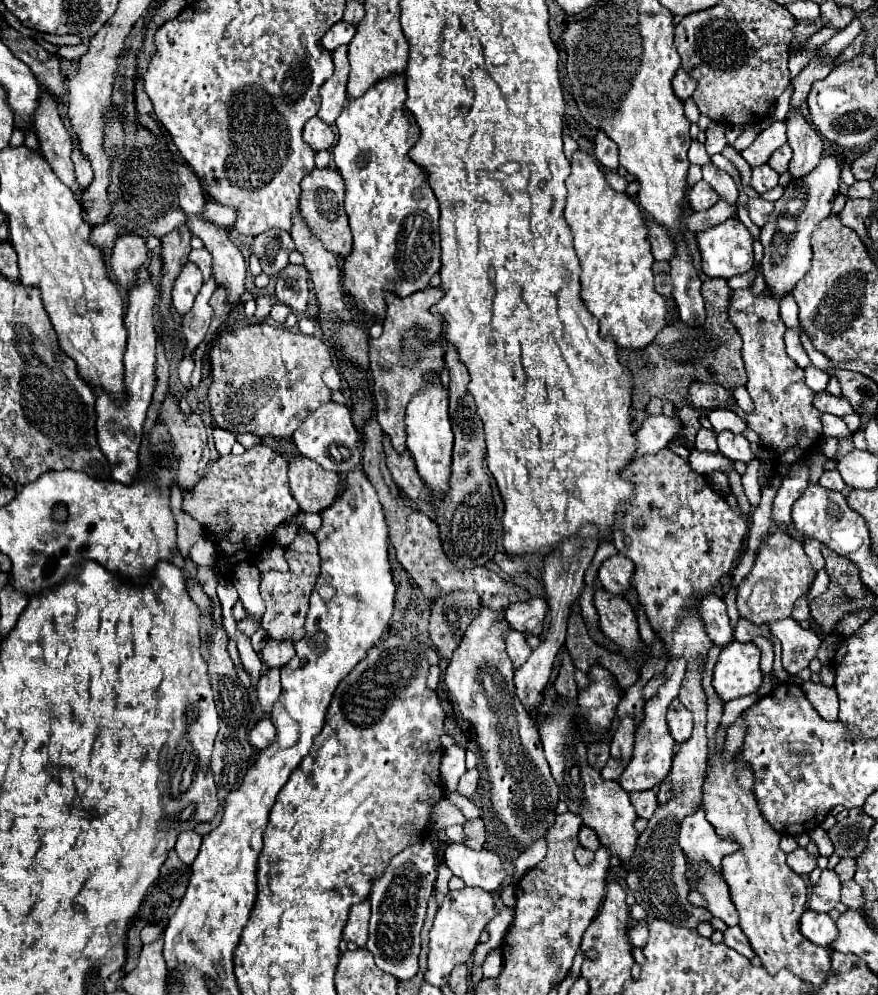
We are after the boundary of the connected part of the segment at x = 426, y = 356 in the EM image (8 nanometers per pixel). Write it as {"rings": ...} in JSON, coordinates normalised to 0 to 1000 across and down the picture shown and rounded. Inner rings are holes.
{"rings":[[[487,288],[467,298],[451,298],[440,294],[442,317],[437,323],[437,333],[431,341],[421,343],[421,371],[426,379],[426,401],[428,401],[428,421],[437,435],[444,437],[446,447],[453,455],[462,451],[462,431],[460,431],[460,411],[469,399],[483,389],[483,377],[490,373],[501,375],[506,367],[506,355],[497,341],[506,341],[503,323],[499,317],[490,315],[490,309],[503,298],[499,288]]]}

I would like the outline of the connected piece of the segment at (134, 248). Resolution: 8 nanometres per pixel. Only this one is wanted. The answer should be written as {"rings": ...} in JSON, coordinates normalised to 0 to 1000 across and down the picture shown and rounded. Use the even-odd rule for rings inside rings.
{"rings":[[[139,234],[132,240],[132,246],[130,246],[128,258],[125,258],[125,266],[128,266],[134,286],[141,292],[150,288],[150,284],[155,280],[155,270],[159,266],[164,266],[166,260],[169,260],[169,250],[166,250],[164,238],[159,238],[157,234]]]}

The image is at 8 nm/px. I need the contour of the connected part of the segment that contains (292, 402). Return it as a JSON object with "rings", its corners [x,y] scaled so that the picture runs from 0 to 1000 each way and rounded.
{"rings":[[[292,325],[292,327],[282,327],[282,329],[267,329],[267,331],[257,331],[253,333],[239,347],[237,351],[237,363],[241,367],[241,385],[239,385],[239,391],[237,391],[237,403],[239,403],[239,415],[246,423],[246,429],[251,431],[257,431],[257,433],[264,433],[264,435],[287,435],[287,437],[294,437],[294,439],[314,439],[314,441],[326,441],[326,439],[333,439],[333,435],[339,431],[339,427],[355,415],[360,413],[364,407],[369,405],[376,405],[378,403],[378,397],[376,397],[376,391],[371,389],[371,385],[367,383],[367,375],[378,367],[378,359],[371,351],[371,347],[358,339],[358,337],[346,337],[342,333],[330,333],[326,329],[317,329],[317,327],[305,327],[305,325]]]}

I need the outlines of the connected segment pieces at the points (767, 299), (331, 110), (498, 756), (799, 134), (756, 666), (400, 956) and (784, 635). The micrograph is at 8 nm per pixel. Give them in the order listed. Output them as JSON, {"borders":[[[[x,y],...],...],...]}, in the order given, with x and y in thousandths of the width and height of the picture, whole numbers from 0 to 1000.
{"borders":[[[[854,288],[834,292],[829,321],[845,339],[845,361],[852,375],[850,391],[859,403],[859,413],[852,415],[850,425],[868,439],[870,447],[884,453],[886,463],[900,469],[902,463],[907,463],[907,459],[911,457],[911,447],[913,459],[932,447],[936,439],[936,415],[925,407],[927,393],[918,389],[916,373],[895,357],[895,327],[888,321],[886,303],[875,294],[859,296]]],[[[387,45],[387,49],[383,49],[383,53],[380,53],[380,75],[374,81],[369,81],[369,85],[364,87],[367,108],[362,112],[362,118],[367,122],[371,122],[374,126],[380,126],[383,118],[392,110],[396,71],[399,71],[396,47]]],[[[547,608],[542,622],[533,628],[533,632],[526,638],[524,648],[515,656],[515,662],[506,676],[506,684],[508,684],[510,694],[519,703],[524,717],[542,733],[542,743],[547,747],[547,755],[549,755],[551,767],[558,777],[563,815],[569,821],[569,825],[579,831],[581,839],[590,845],[590,849],[595,853],[599,853],[610,843],[620,841],[620,833],[624,833],[624,829],[629,829],[629,825],[633,821],[631,813],[636,807],[636,793],[633,793],[631,781],[624,773],[610,727],[606,725],[606,721],[601,717],[597,717],[597,711],[592,709],[592,705],[585,696],[585,686],[583,686],[585,670],[574,652],[574,640],[579,636],[579,632],[581,632],[581,628],[574,622],[574,612],[563,614],[556,608]]],[[[904,112],[900,120],[895,120],[897,128],[897,146],[904,152],[902,164],[900,164],[900,178],[902,182],[918,178],[925,170],[932,168],[936,160],[936,142],[925,130],[925,126],[913,118],[911,112]]],[[[834,644],[815,664],[811,688],[822,705],[859,696],[868,688],[866,652],[859,646]]],[[[478,845],[446,861],[440,877],[431,881],[424,891],[424,924],[417,954],[426,960],[431,974],[449,980],[451,984],[467,984],[476,976],[478,934],[485,922],[485,906],[494,897],[497,869],[494,851],[490,849],[490,845]]],[[[888,622],[877,626],[877,636],[891,646],[891,670],[895,676],[907,678],[918,672],[929,660],[934,642],[927,634],[913,632],[904,622]]]]}

